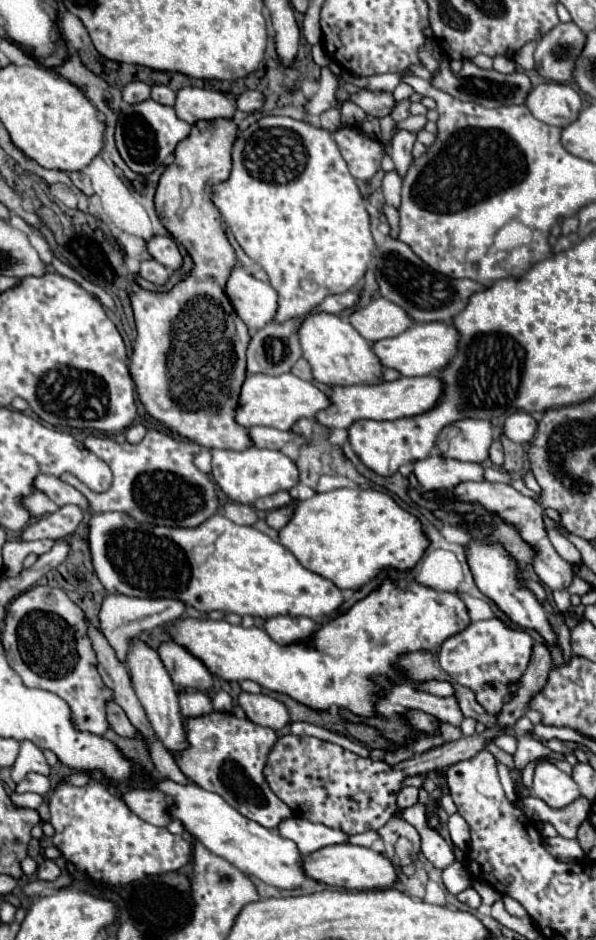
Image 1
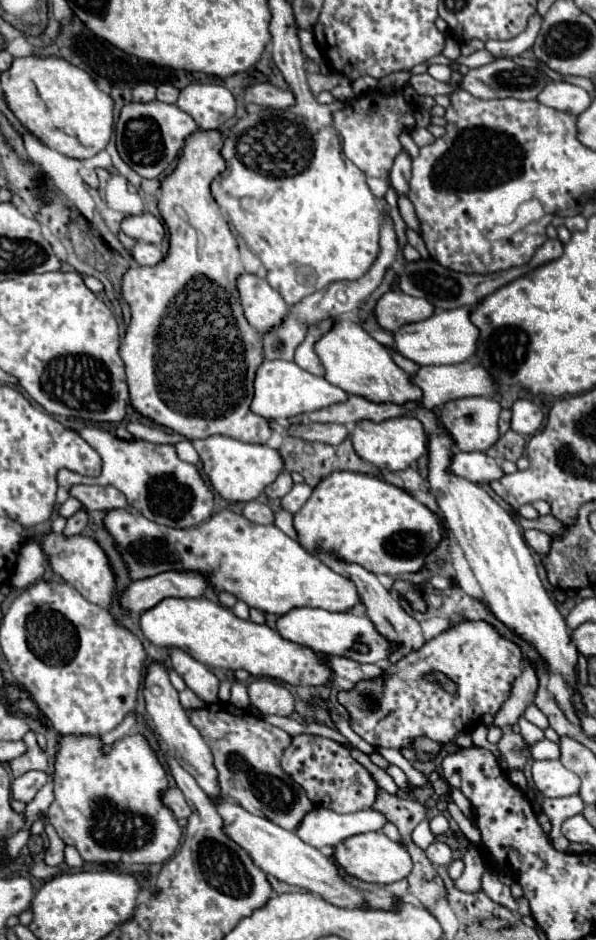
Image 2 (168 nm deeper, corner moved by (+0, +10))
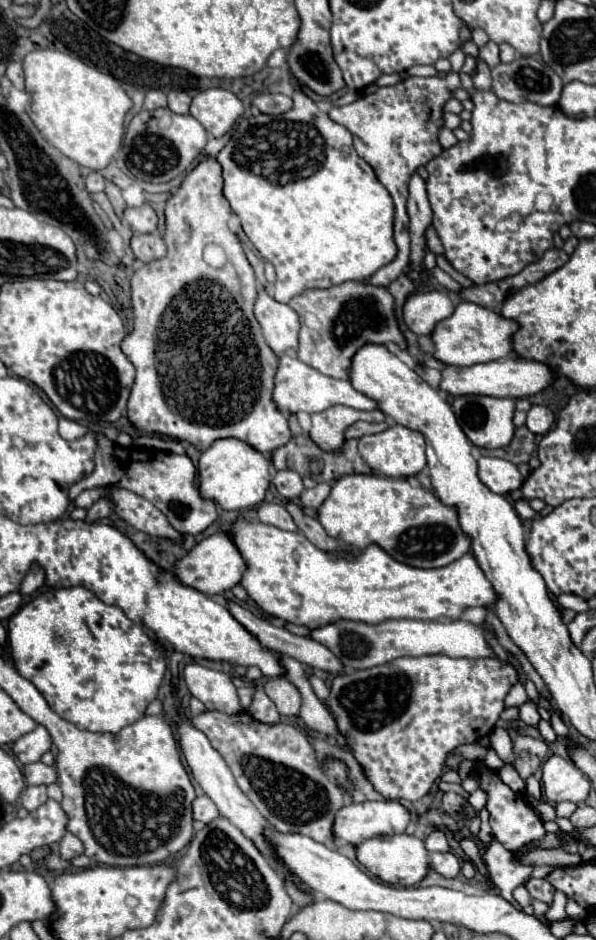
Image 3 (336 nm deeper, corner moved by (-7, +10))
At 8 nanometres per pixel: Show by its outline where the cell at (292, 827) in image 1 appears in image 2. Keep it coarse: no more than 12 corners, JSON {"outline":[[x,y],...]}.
{"outline":[[325,807],[305,815],[297,835],[321,849],[379,831],[385,815],[361,809],[341,815]]}

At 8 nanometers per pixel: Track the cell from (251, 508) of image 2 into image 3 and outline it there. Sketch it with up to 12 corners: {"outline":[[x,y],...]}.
{"outline":[[262,503],[258,519],[284,531],[298,531],[282,503]]}

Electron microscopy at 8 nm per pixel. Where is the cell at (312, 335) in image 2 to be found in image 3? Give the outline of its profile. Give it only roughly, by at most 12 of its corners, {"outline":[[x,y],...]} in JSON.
{"outline":[[386,287],[304,291],[296,357],[346,379],[364,343],[406,349]]}

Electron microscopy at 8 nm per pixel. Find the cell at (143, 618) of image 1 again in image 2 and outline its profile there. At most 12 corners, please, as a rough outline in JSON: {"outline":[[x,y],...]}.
{"outline":[[165,571],[133,581],[121,597],[143,613],[165,597],[201,597],[209,579]]}

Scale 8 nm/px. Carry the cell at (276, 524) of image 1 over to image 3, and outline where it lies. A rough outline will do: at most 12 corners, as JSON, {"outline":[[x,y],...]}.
{"outline":[[328,483],[300,493],[302,507],[320,507],[330,493]]}

